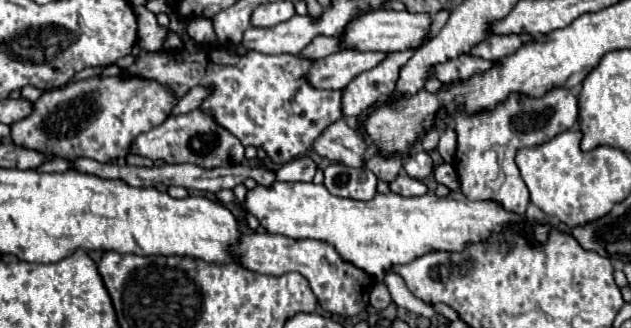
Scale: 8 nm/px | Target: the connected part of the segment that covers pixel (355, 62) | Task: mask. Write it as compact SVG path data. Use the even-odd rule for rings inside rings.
M345 49L329 57L317 59L309 71L309 81L317 89L345 89L357 75L377 67L387 59L383 51Z

